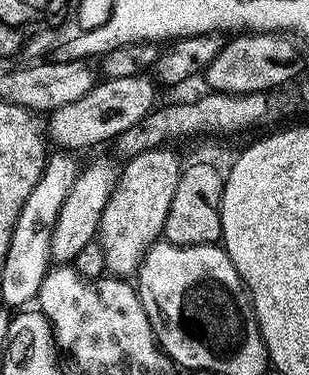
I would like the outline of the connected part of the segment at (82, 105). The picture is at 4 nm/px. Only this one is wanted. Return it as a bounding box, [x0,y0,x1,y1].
[45,76,156,151]

